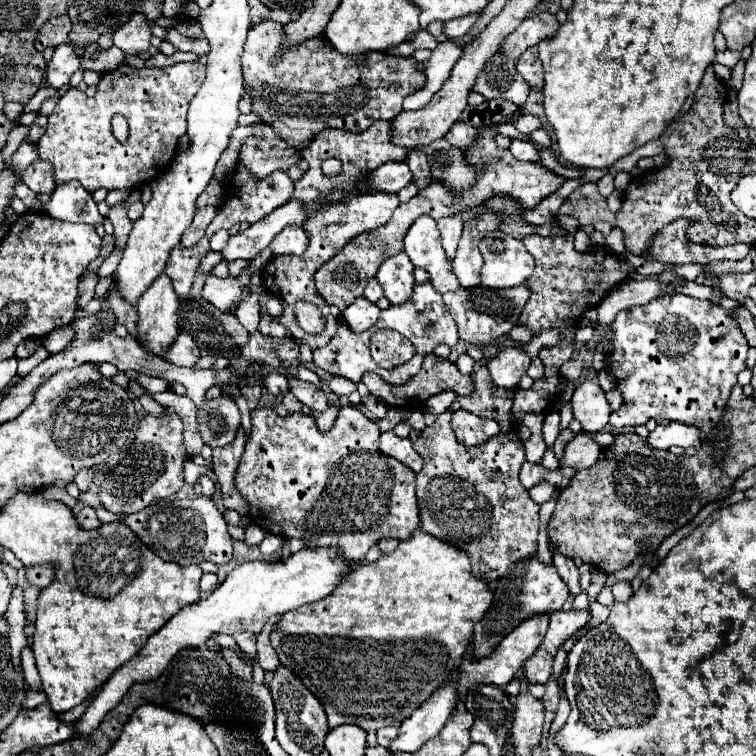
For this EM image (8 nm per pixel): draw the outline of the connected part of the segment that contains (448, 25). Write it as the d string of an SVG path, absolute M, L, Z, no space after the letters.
M481 14L477 16L463 16L463 18L455 18L445 22L445 38L463 38L479 20Z

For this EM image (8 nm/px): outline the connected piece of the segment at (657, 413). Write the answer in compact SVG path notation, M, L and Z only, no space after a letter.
M675 294L655 298L645 306L633 306L629 310L621 310L611 324L613 332L613 350L607 356L607 370L617 380L617 390L623 396L623 404L619 410L611 414L609 426L611 428L635 428L645 424L649 418L655 420L681 420L685 424L695 424L701 432L701 438L719 440L719 450L715 452L717 458L725 452L725 432L711 432L719 420L721 412L727 404L727 398L737 384L737 374L745 370L747 350L745 336L733 324L733 316L715 302L701 302L697 298Z

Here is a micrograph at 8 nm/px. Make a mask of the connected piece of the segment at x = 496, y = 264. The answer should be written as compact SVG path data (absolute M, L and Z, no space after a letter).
M497 230L479 246L483 260L493 262L493 270L481 270L481 284L487 288L511 288L523 284L535 270L533 256L521 240Z

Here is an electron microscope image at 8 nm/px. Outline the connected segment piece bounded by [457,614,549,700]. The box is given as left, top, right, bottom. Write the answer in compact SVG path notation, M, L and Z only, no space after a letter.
M537 614L531 616L529 620L523 620L513 632L509 632L509 636L505 636L501 640L501 644L495 648L493 656L485 658L485 660L473 660L469 662L467 658L463 660L463 664L459 666L459 696L461 700L465 698L465 692L469 688L473 688L473 684L499 684L505 686L523 666L523 662L537 650L537 646L543 642L543 636L547 632L547 624L549 624L549 614Z

